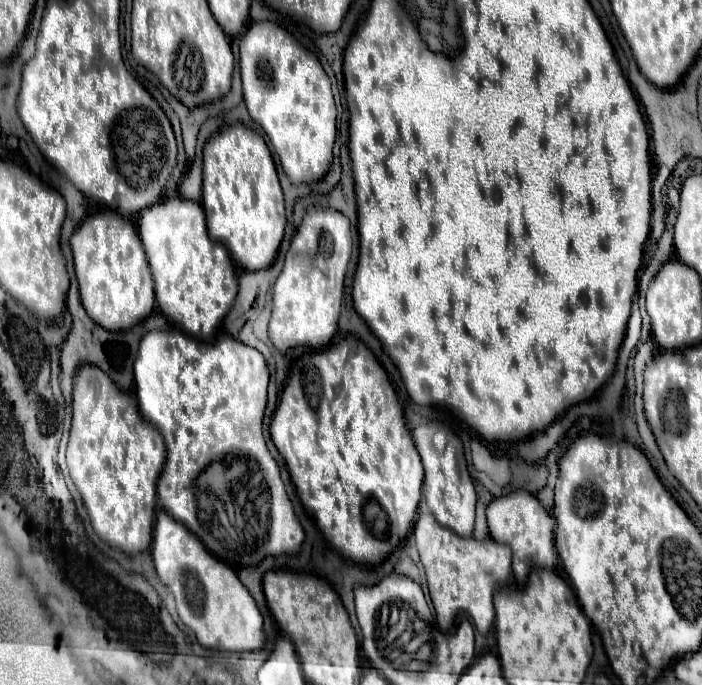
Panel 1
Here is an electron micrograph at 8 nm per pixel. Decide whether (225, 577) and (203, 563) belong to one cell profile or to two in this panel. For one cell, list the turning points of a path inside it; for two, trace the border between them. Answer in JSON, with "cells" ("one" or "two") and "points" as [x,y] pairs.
{"cells":"one","points":[[225,571]]}

